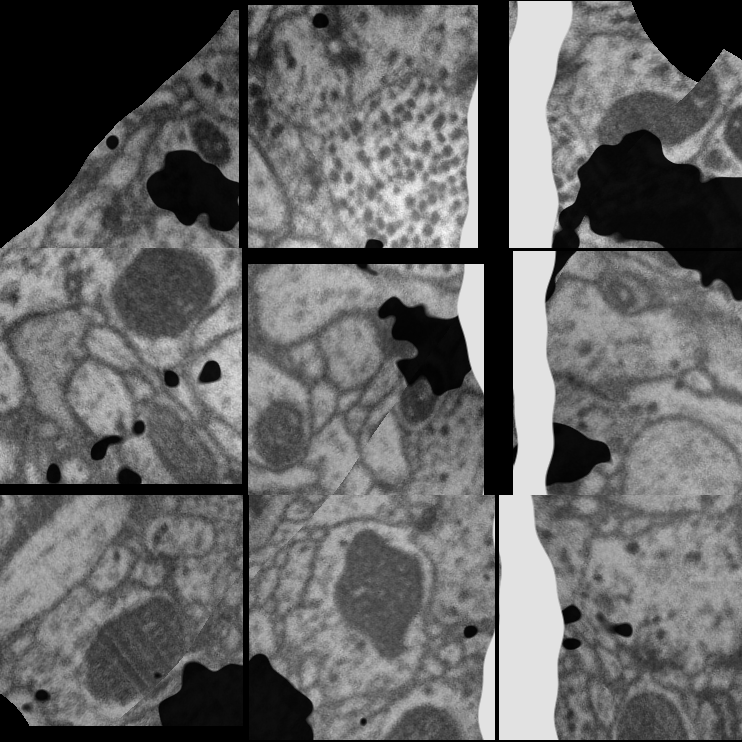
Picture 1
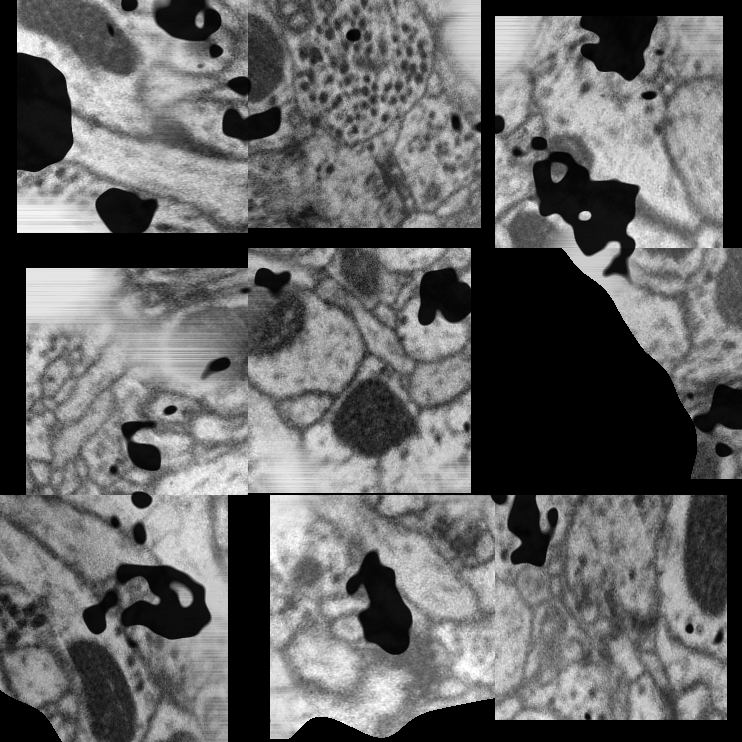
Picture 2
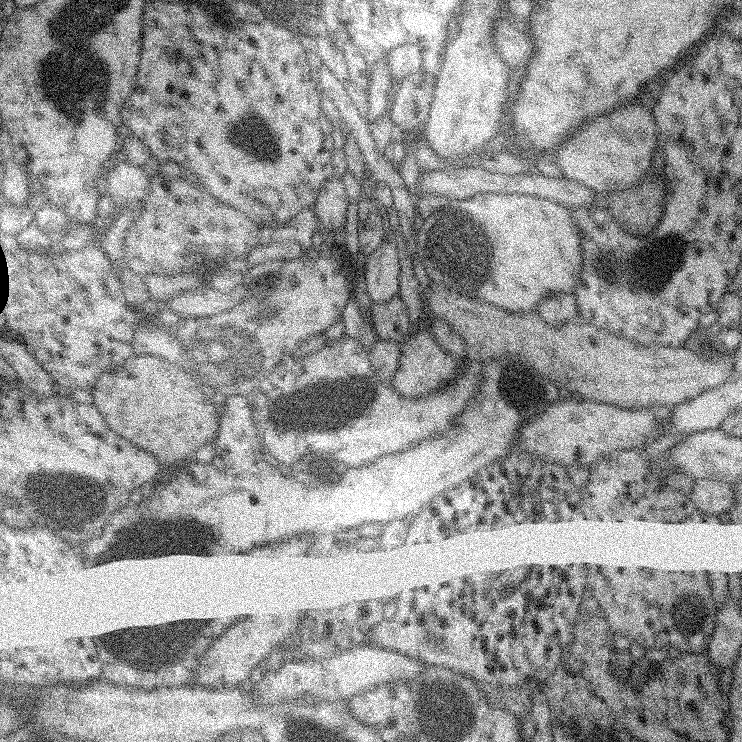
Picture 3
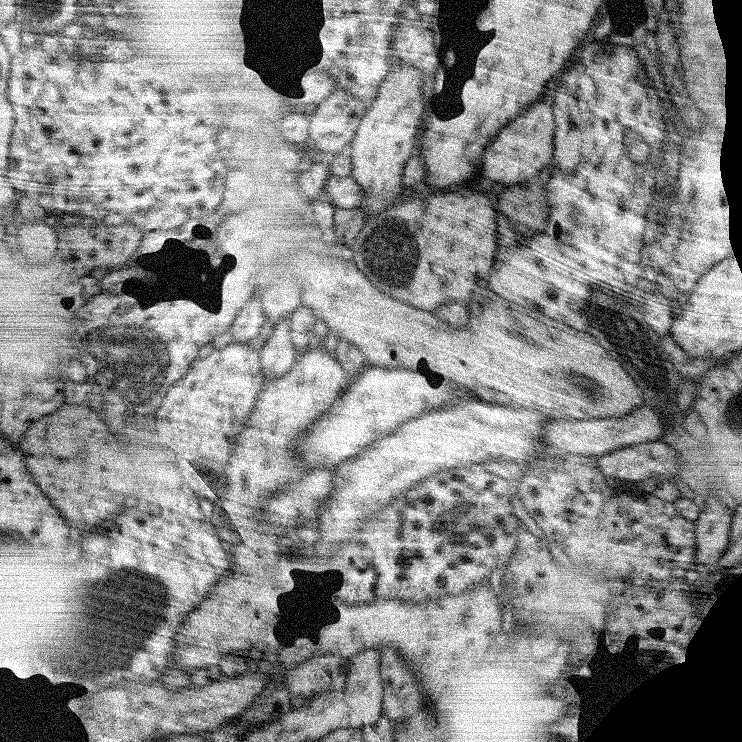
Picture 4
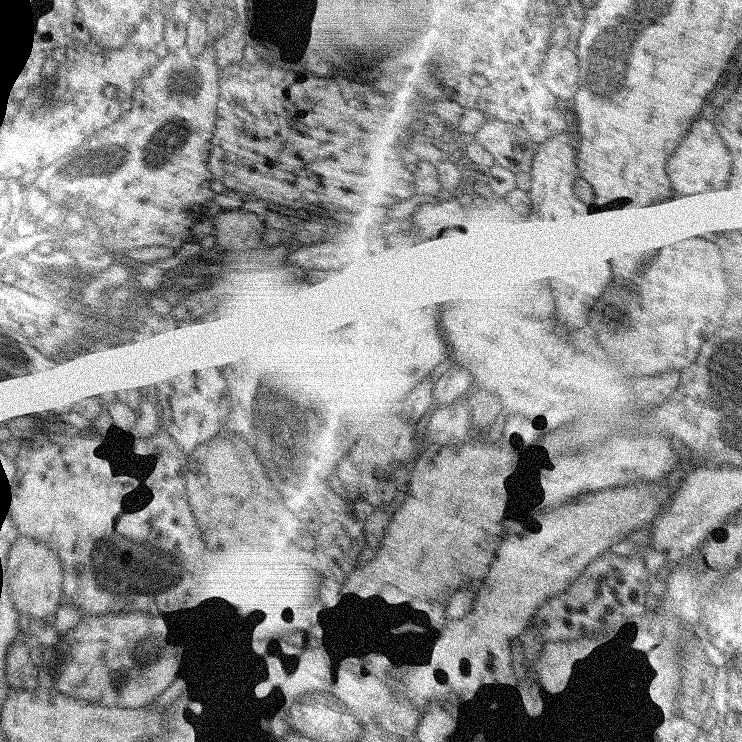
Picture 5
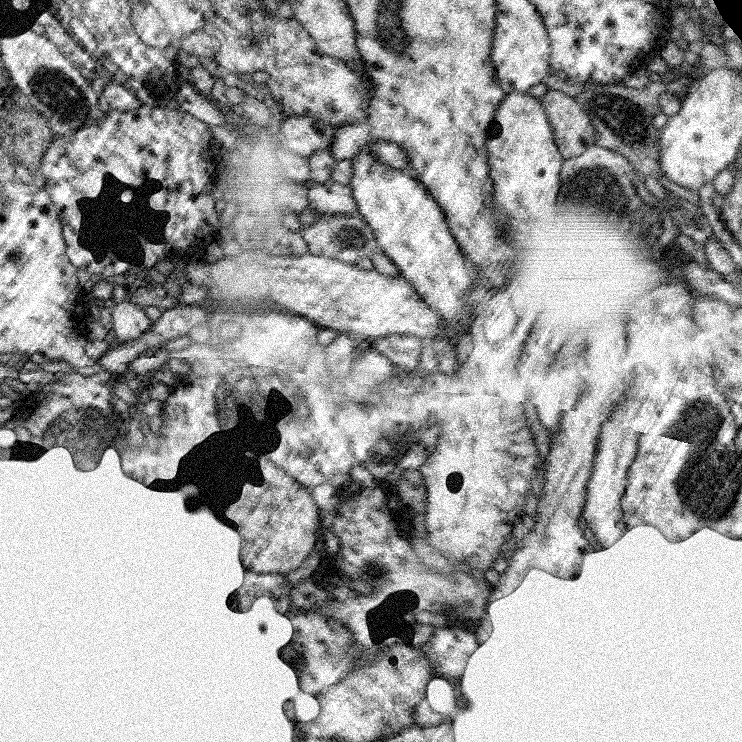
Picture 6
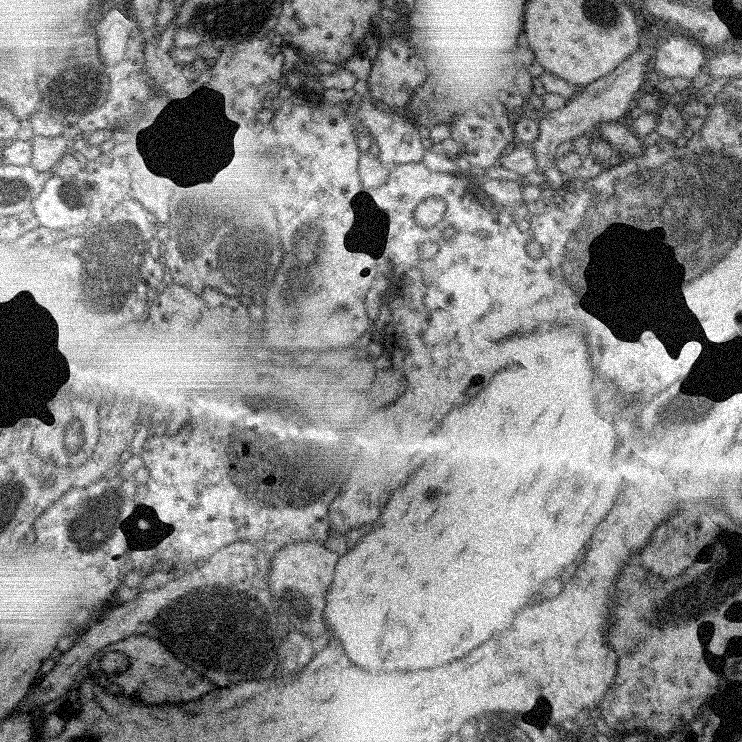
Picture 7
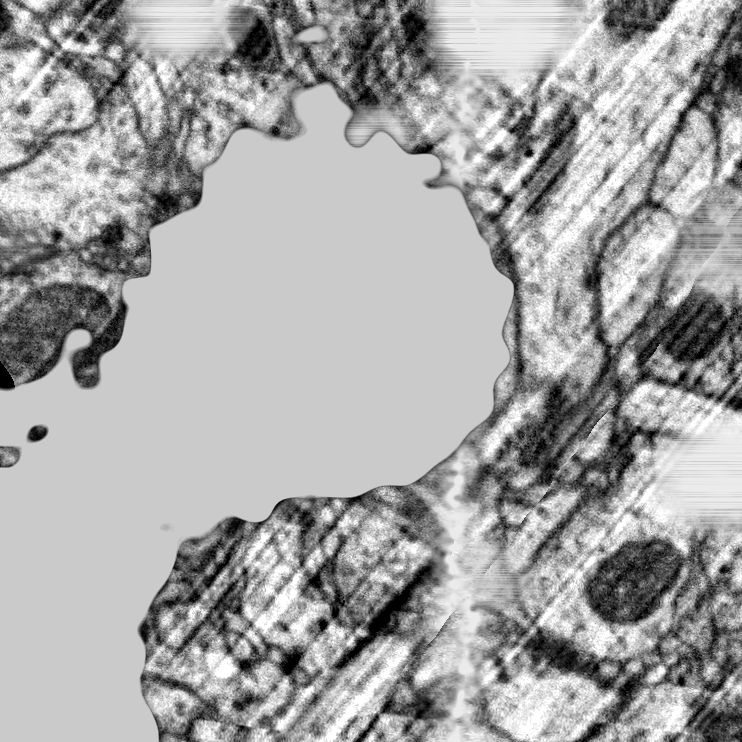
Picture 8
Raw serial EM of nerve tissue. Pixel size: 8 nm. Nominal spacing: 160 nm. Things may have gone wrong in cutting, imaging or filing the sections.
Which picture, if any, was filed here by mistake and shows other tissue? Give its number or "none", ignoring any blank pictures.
7

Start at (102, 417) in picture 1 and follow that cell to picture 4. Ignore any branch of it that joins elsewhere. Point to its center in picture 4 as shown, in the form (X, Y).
(525, 146)

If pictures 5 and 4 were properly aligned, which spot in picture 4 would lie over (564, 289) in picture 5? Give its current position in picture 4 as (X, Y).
(350, 223)

